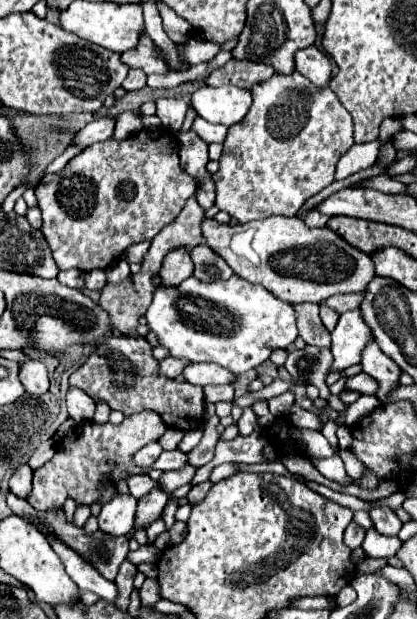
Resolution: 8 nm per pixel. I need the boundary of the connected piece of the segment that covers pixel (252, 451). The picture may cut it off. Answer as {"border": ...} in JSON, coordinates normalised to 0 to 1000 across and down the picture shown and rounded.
{"border":[[[612,695],[597,704],[573,704],[564,711],[520,711],[516,740],[487,754],[477,754],[460,777],[460,787],[499,775],[508,759],[535,746],[588,746],[621,750],[635,746],[626,727],[640,717],[635,695]]]}

